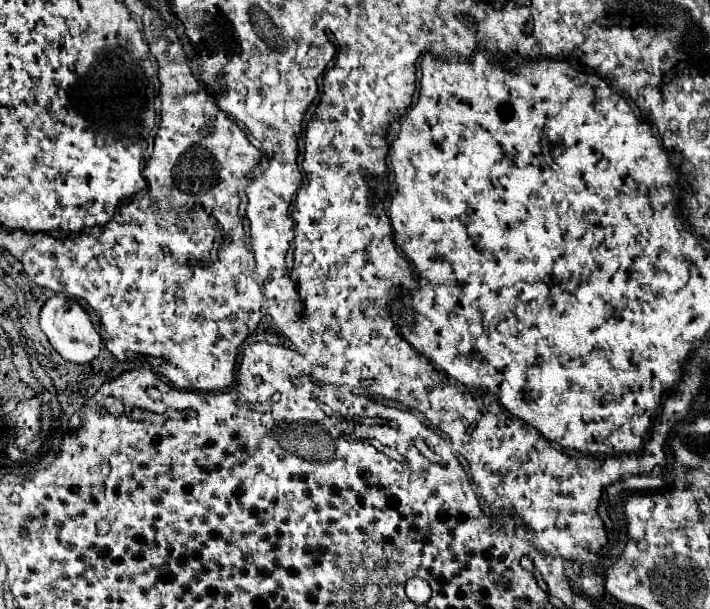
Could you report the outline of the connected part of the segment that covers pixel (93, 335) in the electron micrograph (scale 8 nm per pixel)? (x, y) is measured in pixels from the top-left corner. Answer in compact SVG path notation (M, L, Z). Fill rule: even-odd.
M53 295L51 299L47 299L47 303L41 309L41 317L39 317L41 329L43 333L49 337L49 343L53 345L53 349L71 363L89 363L99 355L101 349L101 337L95 331L89 315L85 313L85 309L75 301L69 299L65 295Z

